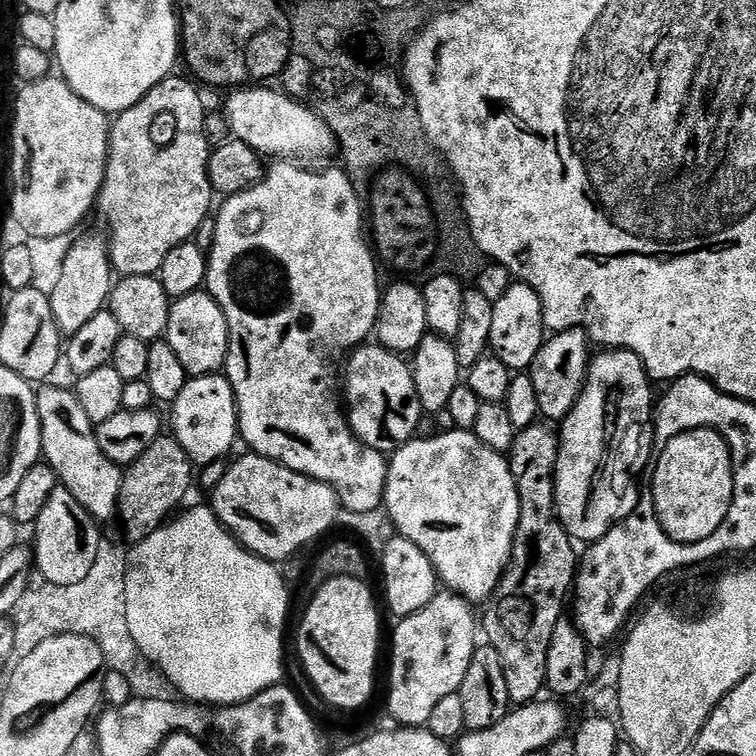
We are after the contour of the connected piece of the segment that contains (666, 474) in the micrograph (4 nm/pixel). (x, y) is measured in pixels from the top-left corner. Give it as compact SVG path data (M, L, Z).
M692 428L676 435L659 451L653 470L650 495L664 533L677 544L693 544L714 534L733 498L732 453L724 436L713 428Z

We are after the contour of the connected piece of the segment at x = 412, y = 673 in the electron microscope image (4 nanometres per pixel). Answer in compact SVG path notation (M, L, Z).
M451 590L437 591L436 597L421 612L403 617L392 632L392 685L388 688L388 712L400 726L419 729L427 725L434 706L446 698L446 694L459 692L466 670L475 654L478 641L478 620L472 617L473 605Z

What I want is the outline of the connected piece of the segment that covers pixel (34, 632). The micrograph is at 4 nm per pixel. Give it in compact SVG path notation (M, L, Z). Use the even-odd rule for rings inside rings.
M102 538L98 544L98 554L94 566L82 582L73 586L58 586L45 583L40 588L28 588L20 596L11 612L10 622L14 634L14 654L26 657L42 642L58 636L80 636L94 641L103 654L105 667L122 674L130 682L133 695L137 699L156 702L181 701L181 694L160 668L147 661L137 660L138 649L133 635L128 630L126 619L125 578L129 568L127 549ZM137 660L138 662L134 661Z

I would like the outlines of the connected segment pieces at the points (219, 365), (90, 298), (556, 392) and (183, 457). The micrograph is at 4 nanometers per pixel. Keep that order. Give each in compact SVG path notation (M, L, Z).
M207 290L177 296L171 301L166 339L170 350L178 354L178 359L188 371L189 377L214 376L225 367L228 350L226 316Z
M88 236L85 240L80 240L64 256L64 261L60 264L60 273L56 276L56 285L50 288L50 299L54 318L58 322L61 333L70 338L94 314L105 311L109 303L112 289L114 287L114 269L110 259L109 249L100 240Z
M571 328L551 335L535 355L530 369L535 393L538 394L539 415L543 419L563 421L575 406L588 377L590 341L583 328Z
M162 434L133 464L127 465L120 487L118 520L124 523L124 532L130 541L145 540L181 507L179 504L187 498L192 488L192 471L192 460L171 434Z

